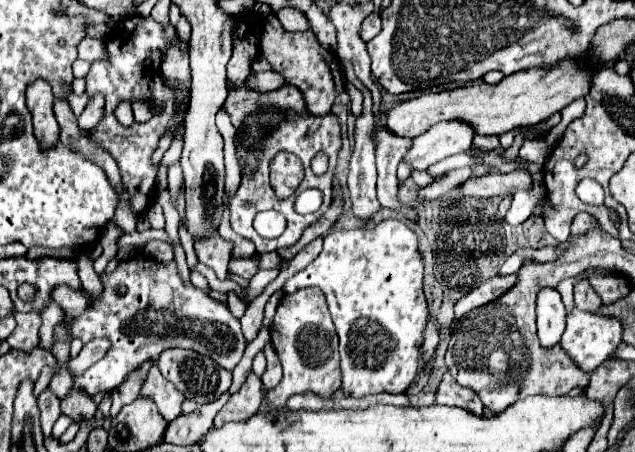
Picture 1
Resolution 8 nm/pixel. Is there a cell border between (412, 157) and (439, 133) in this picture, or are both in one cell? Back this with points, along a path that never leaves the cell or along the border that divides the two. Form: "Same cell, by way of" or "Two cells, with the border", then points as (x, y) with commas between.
Same cell, by way of (425, 145)

